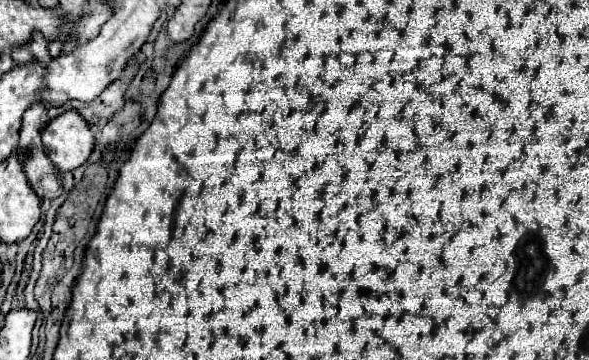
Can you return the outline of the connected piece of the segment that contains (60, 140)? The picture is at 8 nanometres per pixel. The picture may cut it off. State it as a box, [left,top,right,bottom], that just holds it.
[41,111,93,173]

